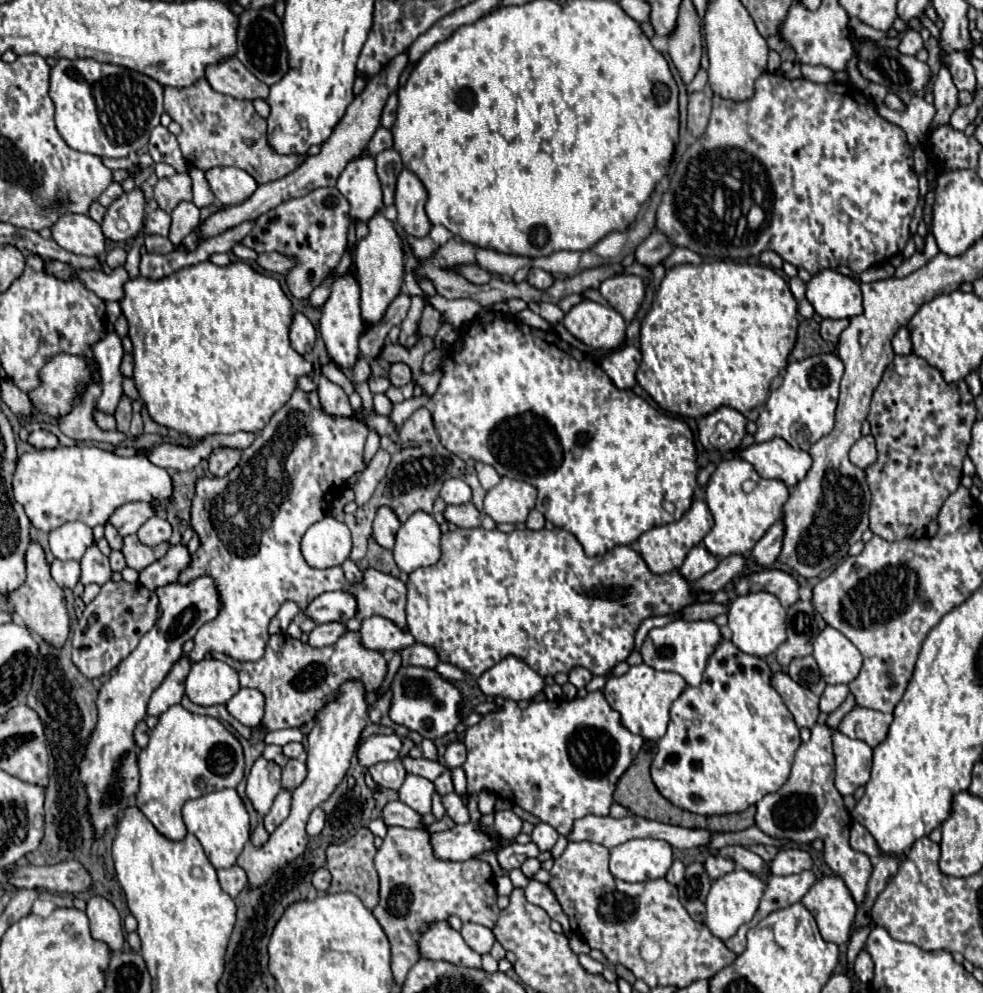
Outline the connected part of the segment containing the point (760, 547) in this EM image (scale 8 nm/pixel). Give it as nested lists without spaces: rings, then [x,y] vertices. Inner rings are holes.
[[[777,520],[765,536],[755,544],[751,554],[747,556],[747,564],[759,564],[759,566],[771,566],[779,552],[781,552],[781,540],[783,540],[783,522]]]

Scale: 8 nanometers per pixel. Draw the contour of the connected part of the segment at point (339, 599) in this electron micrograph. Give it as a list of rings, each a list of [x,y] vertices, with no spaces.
[[[337,590],[337,592],[325,592],[319,598],[315,598],[307,612],[309,618],[313,618],[317,624],[323,622],[347,622],[357,616],[357,600],[351,596],[349,590]]]

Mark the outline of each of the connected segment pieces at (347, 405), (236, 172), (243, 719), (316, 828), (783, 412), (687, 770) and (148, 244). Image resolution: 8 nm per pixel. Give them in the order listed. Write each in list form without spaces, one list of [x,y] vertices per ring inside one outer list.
[[[325,376],[319,378],[317,392],[321,398],[321,406],[327,414],[333,414],[333,416],[353,416],[355,414],[351,402],[349,402],[349,396],[343,392],[343,388],[329,382]]]
[[[225,166],[209,168],[205,170],[205,180],[211,192],[215,194],[217,202],[221,202],[223,206],[247,200],[247,196],[251,196],[251,192],[255,192],[257,188],[257,182],[245,170],[239,168],[225,168]]]
[[[241,688],[229,702],[227,710],[245,726],[257,726],[263,720],[263,694],[255,688]]]
[[[315,808],[309,816],[309,822],[307,822],[307,834],[317,836],[323,830],[323,824],[325,824],[325,814],[321,808]]]
[[[815,354],[805,360],[791,362],[785,370],[783,384],[769,394],[769,400],[757,418],[755,442],[761,444],[773,438],[783,438],[793,448],[809,450],[819,438],[833,430],[841,376],[843,362],[837,354]]]
[[[723,638],[715,646],[703,674],[703,684],[699,688],[687,686],[673,702],[667,732],[657,742],[657,754],[651,764],[651,778],[657,790],[673,806],[703,816],[743,812],[787,782],[801,740],[791,712],[771,684],[771,676],[773,672],[763,658],[739,652],[731,640]]]
[[[147,236],[145,238],[145,248],[147,252],[157,252],[157,254],[167,254],[171,252],[175,246],[171,244],[169,238],[159,238],[159,236]]]

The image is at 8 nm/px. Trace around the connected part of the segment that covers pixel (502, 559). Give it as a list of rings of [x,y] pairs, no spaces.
[[[457,528],[457,530],[441,536],[441,548],[443,548],[443,556],[437,564],[427,566],[427,568],[419,568],[419,570],[409,574],[409,582],[407,582],[407,590],[409,590],[409,594],[407,594],[407,626],[409,626],[409,632],[413,634],[413,638],[421,644],[433,646],[443,662],[451,662],[475,678],[479,678],[487,668],[491,668],[493,664],[497,664],[505,656],[517,656],[517,658],[525,660],[539,676],[555,676],[557,672],[569,672],[575,666],[585,666],[591,674],[605,676],[615,664],[627,660],[627,656],[633,650],[635,632],[645,618],[671,614],[671,612],[677,612],[677,610],[689,606],[695,600],[705,602],[711,598],[711,594],[701,594],[699,598],[695,598],[691,594],[689,582],[679,572],[669,572],[669,574],[661,574],[661,576],[653,574],[647,568],[645,560],[639,556],[639,552],[635,552],[629,546],[615,546],[613,550],[605,552],[603,556],[585,556],[579,540],[571,532],[565,532],[559,528],[555,528],[555,530],[543,528],[539,532],[513,530],[511,534],[505,534],[499,530],[487,532],[485,528],[473,528],[473,530]]]

